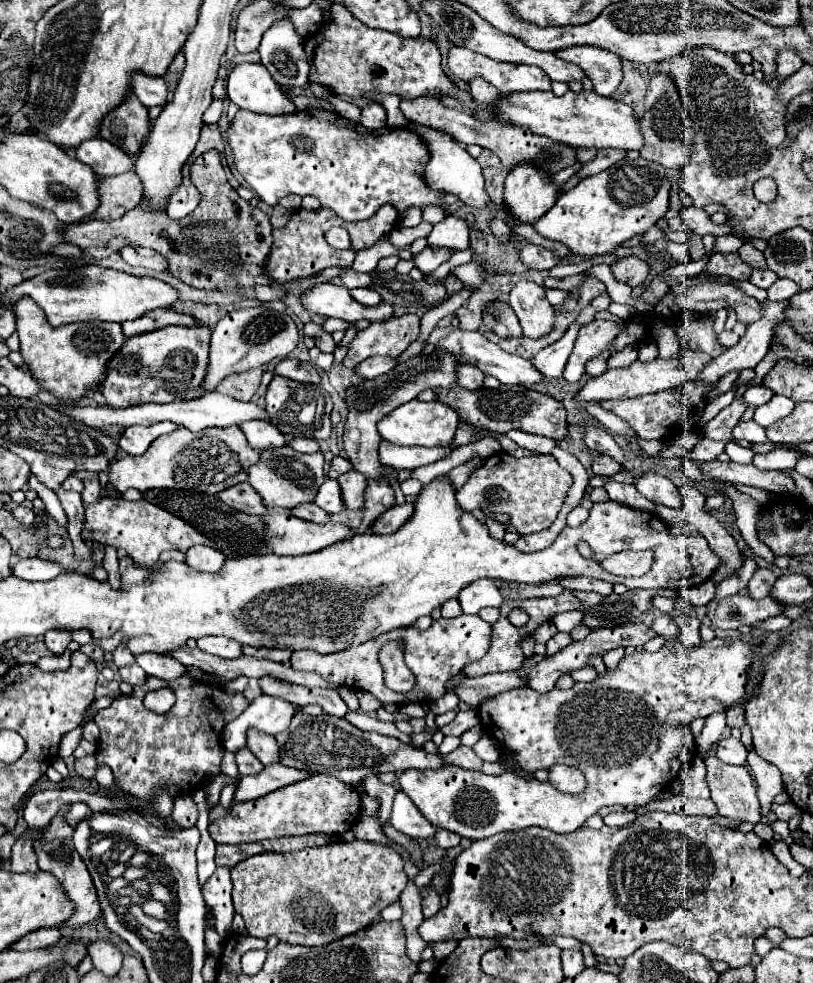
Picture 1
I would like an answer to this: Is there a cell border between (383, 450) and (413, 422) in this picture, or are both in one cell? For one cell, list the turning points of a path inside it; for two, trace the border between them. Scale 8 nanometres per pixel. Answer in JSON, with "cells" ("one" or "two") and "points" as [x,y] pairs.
{"cells":"two","points":[[381,439],[385,439],[390,443],[399,445],[400,447],[422,446],[430,448],[449,446]]}

